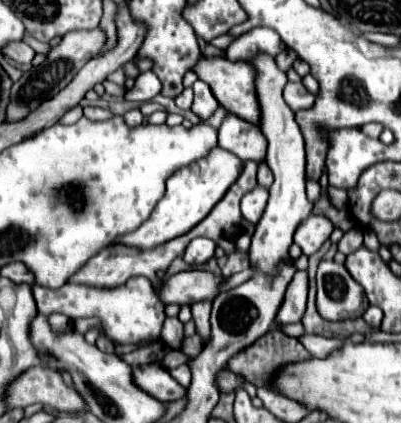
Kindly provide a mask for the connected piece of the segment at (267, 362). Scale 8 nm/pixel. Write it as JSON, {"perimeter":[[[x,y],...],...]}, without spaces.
{"perimeter":[[[271,327],[269,333],[265,333],[261,339],[257,339],[251,347],[247,347],[241,355],[235,355],[231,361],[229,361],[229,369],[241,377],[245,377],[249,383],[253,383],[255,387],[263,387],[263,389],[269,389],[273,393],[279,393],[277,387],[275,387],[275,377],[277,373],[285,367],[285,365],[291,365],[291,363],[301,363],[301,361],[307,361],[311,359],[309,351],[305,351],[305,347],[301,347],[301,343],[295,339],[295,337],[289,337],[285,335],[281,329],[277,327]]]}

